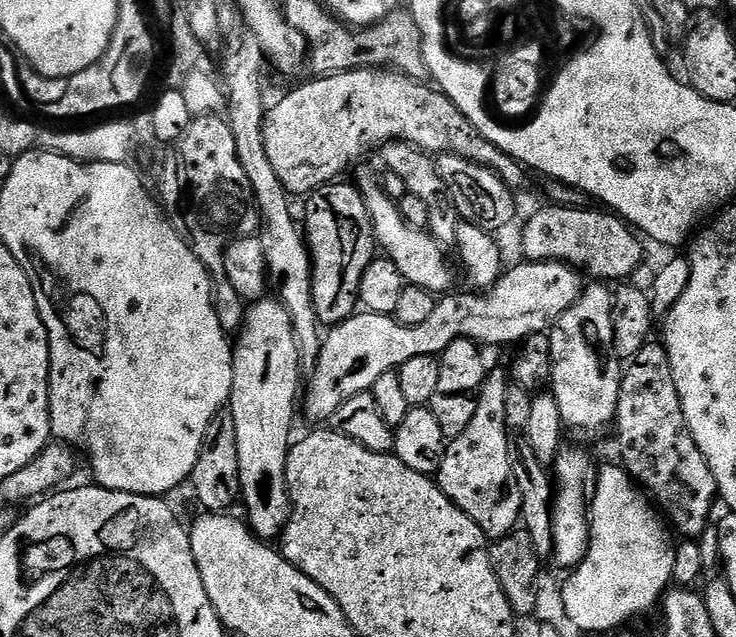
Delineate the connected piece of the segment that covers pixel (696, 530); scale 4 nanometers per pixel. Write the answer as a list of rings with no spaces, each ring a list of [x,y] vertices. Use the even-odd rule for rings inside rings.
[[[663,343],[642,346],[623,369],[614,432],[615,428],[625,471],[655,501],[667,523],[677,533],[680,531],[681,537],[699,538],[710,525],[708,515],[718,504],[718,493],[714,474],[710,474],[710,466],[702,458],[690,426],[686,426],[678,386],[674,386],[670,358]]]

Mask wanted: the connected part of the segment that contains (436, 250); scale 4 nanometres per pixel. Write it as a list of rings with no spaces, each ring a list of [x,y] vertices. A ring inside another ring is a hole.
[[[362,173],[360,177],[355,177],[354,183],[366,202],[366,214],[370,214],[372,234],[376,238],[379,251],[392,260],[394,266],[398,266],[398,270],[402,270],[408,284],[422,286],[433,294],[447,293],[451,289],[448,287],[452,284],[452,268],[444,257],[447,256],[445,249],[441,248],[431,232],[422,228],[411,228],[404,223],[399,203],[388,197],[387,190],[376,181],[374,173]]]

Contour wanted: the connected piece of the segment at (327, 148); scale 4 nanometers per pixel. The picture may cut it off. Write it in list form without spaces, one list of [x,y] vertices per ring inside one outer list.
[[[359,68],[353,72],[339,72],[333,76],[321,76],[309,79],[309,84],[300,84],[293,92],[288,92],[276,105],[264,113],[264,141],[266,155],[270,157],[270,166],[282,182],[282,186],[293,197],[307,197],[315,188],[331,184],[355,160],[360,160],[371,148],[379,149],[394,140],[405,140],[415,148],[429,154],[451,154],[468,160],[471,164],[481,164],[483,168],[495,172],[506,187],[519,190],[524,184],[526,169],[519,160],[510,154],[498,150],[473,124],[450,102],[439,88],[431,83],[423,84],[420,78],[404,75],[395,70],[378,68]]]

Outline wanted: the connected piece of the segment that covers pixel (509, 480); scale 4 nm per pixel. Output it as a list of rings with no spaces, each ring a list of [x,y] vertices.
[[[493,367],[488,377],[484,379],[484,385],[480,387],[480,401],[478,411],[474,413],[474,419],[470,421],[470,426],[466,426],[466,430],[462,430],[462,434],[458,434],[458,438],[447,441],[440,468],[434,474],[434,479],[446,494],[446,498],[450,498],[470,518],[474,518],[476,525],[492,542],[517,531],[521,523],[522,494],[514,478],[510,433],[506,426],[506,394],[509,387],[510,380],[505,369],[503,372],[502,369]]]

